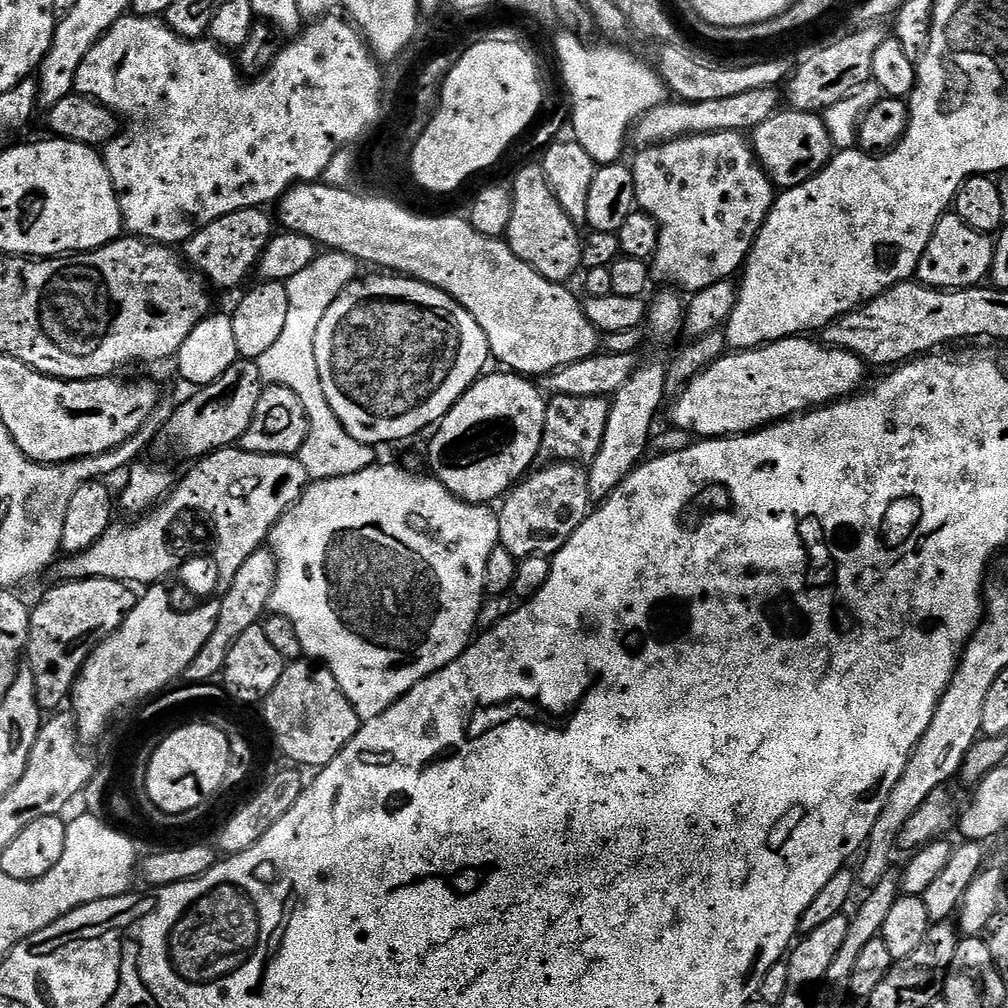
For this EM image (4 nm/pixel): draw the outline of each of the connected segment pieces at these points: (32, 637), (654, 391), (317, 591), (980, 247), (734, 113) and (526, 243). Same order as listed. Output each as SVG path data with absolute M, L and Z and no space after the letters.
M90 578L65 580L56 585L31 609L27 663L36 679L36 693L41 709L56 710L69 699L76 679L84 669L88 656L134 610L138 596L123 580Z
M641 363L630 382L626 382L626 386L622 386L622 390L611 397L610 418L606 424L600 453L590 461L588 468L588 485L593 501L607 500L609 494L649 455L650 441L654 436L652 423L655 422L664 400L666 401L667 378L668 369L664 364Z
M377 462L358 474L348 474L346 478L311 481L300 501L272 527L270 547L276 555L276 585L272 591L271 611L294 622L294 630L298 630L298 639L302 641L304 656L323 664L334 674L334 678L338 678L342 694L350 698L350 706L354 706L361 721L378 718L378 714L394 706L394 702L403 698L418 682L442 670L464 653L477 631L480 608L486 599L486 558L490 558L500 542L500 517L491 507L467 504L450 494L450 490L446 490L440 480L428 474L416 475L420 474L413 474L400 466L395 468L392 464Z
M945 214L934 226L934 234L916 267L915 279L928 288L974 288L992 270L996 253L993 237L974 230L955 214Z
M779 87L746 90L746 94L737 94L731 98L714 98L714 102L690 102L689 100L673 99L671 102L655 106L635 123L635 147L637 149L649 148L655 144L665 144L671 140L681 140L683 136L697 136L711 132L743 132L748 134L753 128L762 126L762 122L766 122L766 118L770 118L775 112L781 111L781 108L782 92Z
M539 163L524 168L510 184L512 194L512 213L510 226L506 233L506 243L510 250L526 266L533 268L542 278L552 280L555 284L564 284L581 271L580 245L581 229L572 221L570 214L562 208Z

